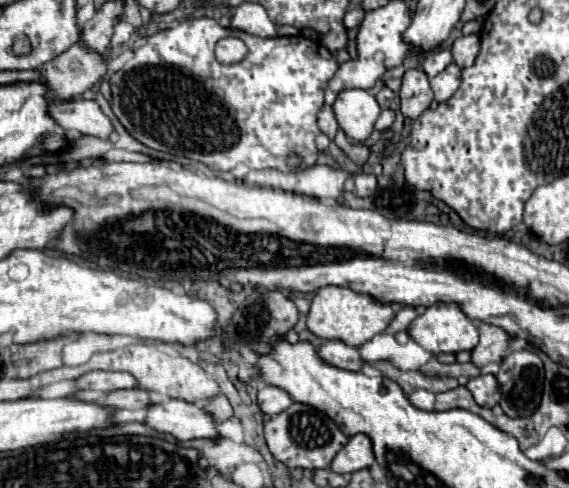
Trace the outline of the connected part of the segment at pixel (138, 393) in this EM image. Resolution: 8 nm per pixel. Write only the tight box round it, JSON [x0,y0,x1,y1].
[97,388,153,408]

